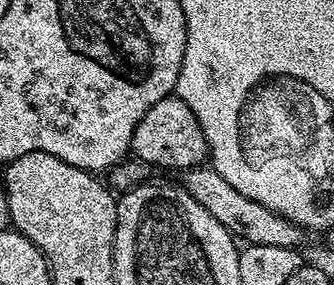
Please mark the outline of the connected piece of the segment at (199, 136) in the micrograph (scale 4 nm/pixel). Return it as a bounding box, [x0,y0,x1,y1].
[130,97,208,173]

